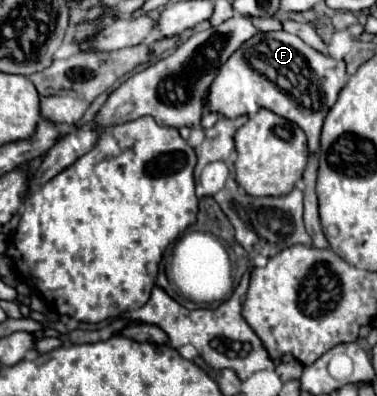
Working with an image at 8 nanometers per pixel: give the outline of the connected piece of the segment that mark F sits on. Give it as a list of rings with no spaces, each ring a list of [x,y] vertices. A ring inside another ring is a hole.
[[[287,31],[257,33],[243,43],[221,67],[209,99],[205,99],[207,111],[217,111],[225,117],[255,115],[259,107],[265,107],[293,123],[297,123],[309,141],[311,153],[319,149],[319,135],[329,113],[329,107],[337,101],[337,93],[347,83],[345,63],[313,51],[305,41]]]

